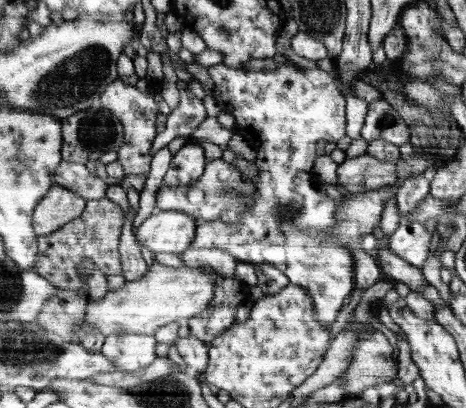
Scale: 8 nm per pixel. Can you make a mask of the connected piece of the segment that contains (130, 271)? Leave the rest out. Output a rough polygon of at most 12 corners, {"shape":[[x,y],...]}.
{"shape":[[126,213],[118,250],[126,282],[148,272],[135,234],[136,214]]}

